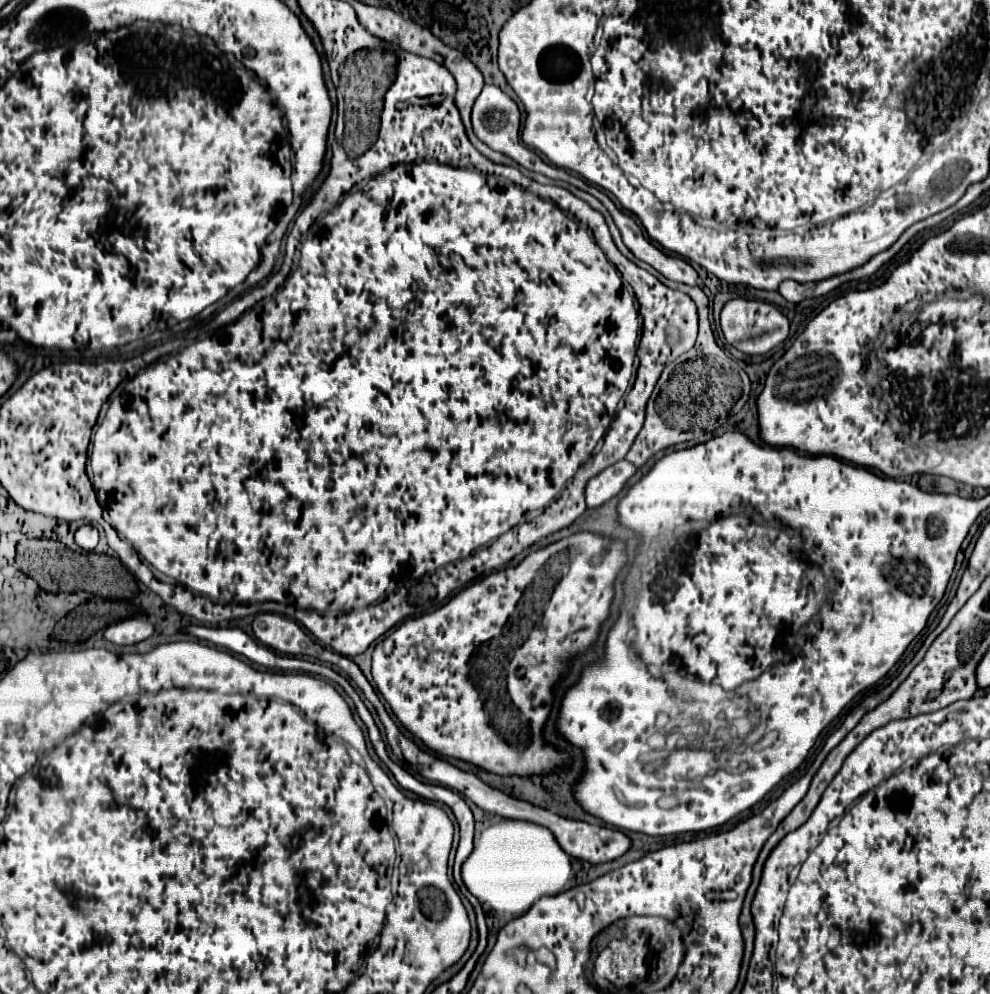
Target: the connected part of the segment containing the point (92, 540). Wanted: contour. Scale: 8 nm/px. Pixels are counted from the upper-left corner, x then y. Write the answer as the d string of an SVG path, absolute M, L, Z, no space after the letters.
M81 526L81 528L75 532L75 542L77 542L77 546L81 546L81 548L87 550L87 552L95 550L95 546L97 546L97 542L99 542L99 532L97 532L97 528L93 528L93 526Z

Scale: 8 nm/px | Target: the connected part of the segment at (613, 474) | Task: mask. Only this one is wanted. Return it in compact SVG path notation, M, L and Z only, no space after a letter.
M619 460L613 466L599 472L599 476L593 476L585 488L587 508L597 508L613 496L617 496L623 490L625 482L635 474L635 470L637 468L627 464L627 460Z

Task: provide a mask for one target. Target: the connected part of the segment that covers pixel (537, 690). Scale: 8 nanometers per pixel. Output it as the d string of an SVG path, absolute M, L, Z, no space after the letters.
M591 532L571 534L569 538L563 538L563 540L555 542L555 544L549 544L549 546L541 548L535 554L529 554L521 564L517 564L513 568L499 570L499 572L495 572L495 574L491 574L491 576L487 576L483 580L477 580L473 586L463 588L439 610L435 610L431 614L425 614L421 618L405 620L385 640L381 640L373 650L373 682L375 682L377 690L387 700L387 704L391 706L391 710L399 718L399 722L413 736L423 740L425 746L435 750L437 754L461 758L461 760L471 762L471 764L475 764L475 766L479 766L479 768L483 768L487 772L501 774L501 776L549 774L549 772L557 770L559 766L565 766L569 762L567 756L559 754L553 746L541 742L541 728L543 728L543 724L545 724L545 720L549 716L551 700L553 700L551 686L559 680L561 672L565 672L567 660L573 654L579 654L579 652L587 650L593 644L593 640L597 638L599 626L609 614L609 606L611 606L611 598L613 598L613 580L615 580L617 570L621 568L621 564L625 564L625 560L627 560L623 548L625 548L623 542L613 542L613 540L603 538L599 534L591 534Z

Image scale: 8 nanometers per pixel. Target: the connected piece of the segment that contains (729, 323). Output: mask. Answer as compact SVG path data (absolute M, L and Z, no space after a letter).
M755 299L729 300L721 310L721 328L731 346L751 356L769 352L789 336L789 320L773 304Z

